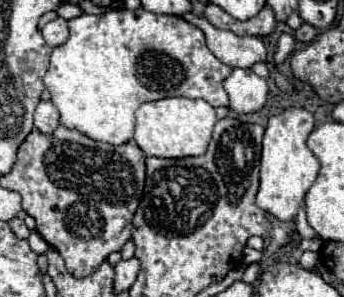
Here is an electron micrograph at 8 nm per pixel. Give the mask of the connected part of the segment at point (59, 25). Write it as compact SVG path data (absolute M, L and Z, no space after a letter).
M56 17L54 21L46 23L46 27L42 29L42 35L44 35L44 39L50 47L58 47L58 45L66 43L66 39L68 39L68 21L62 19L62 17Z

